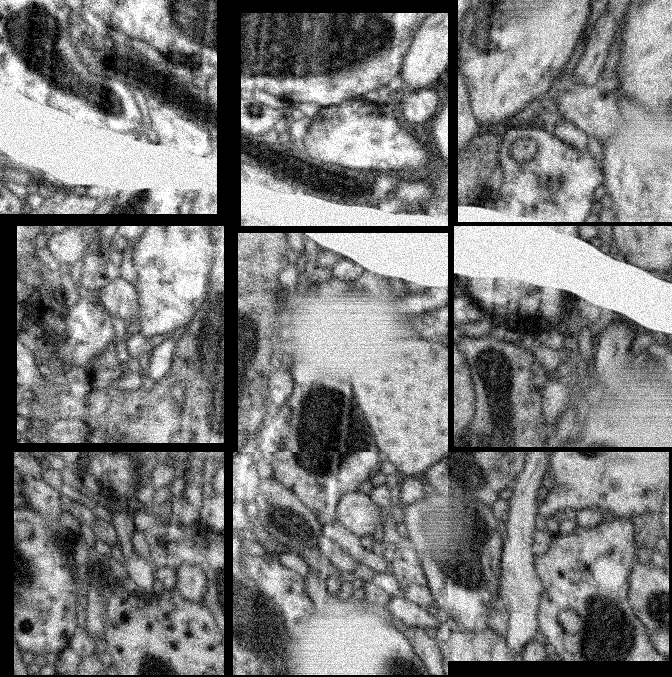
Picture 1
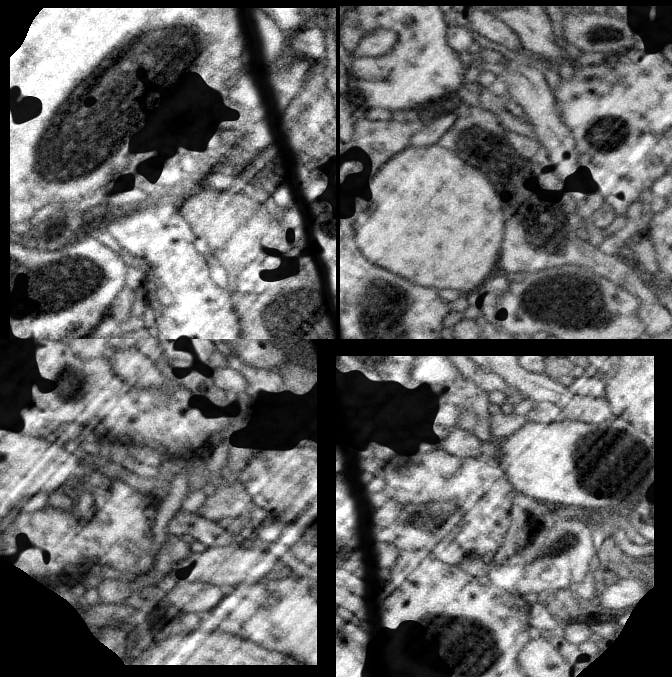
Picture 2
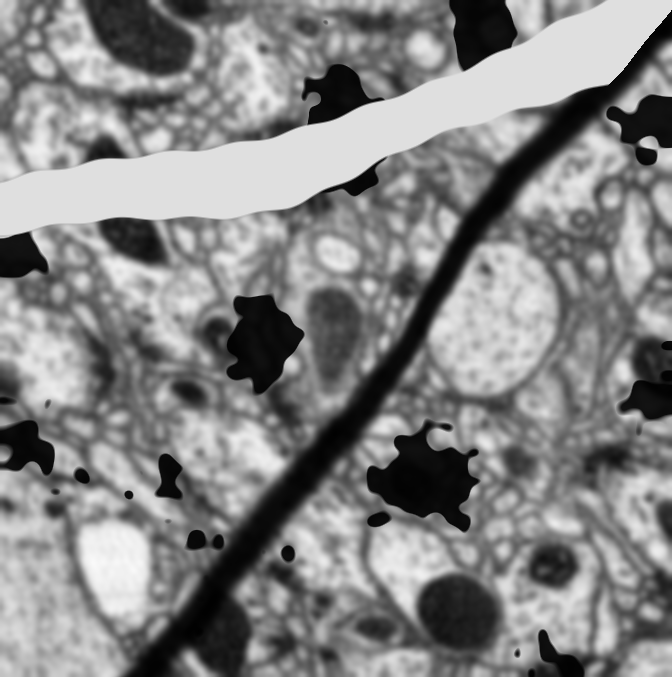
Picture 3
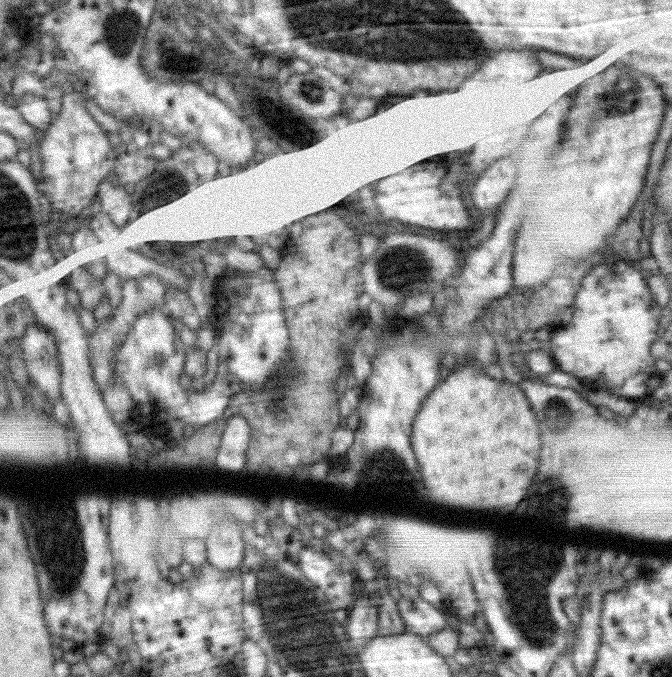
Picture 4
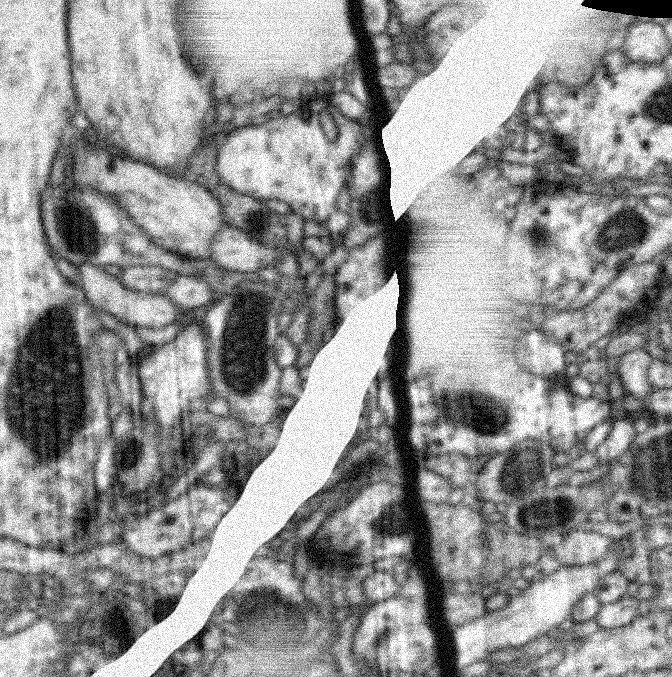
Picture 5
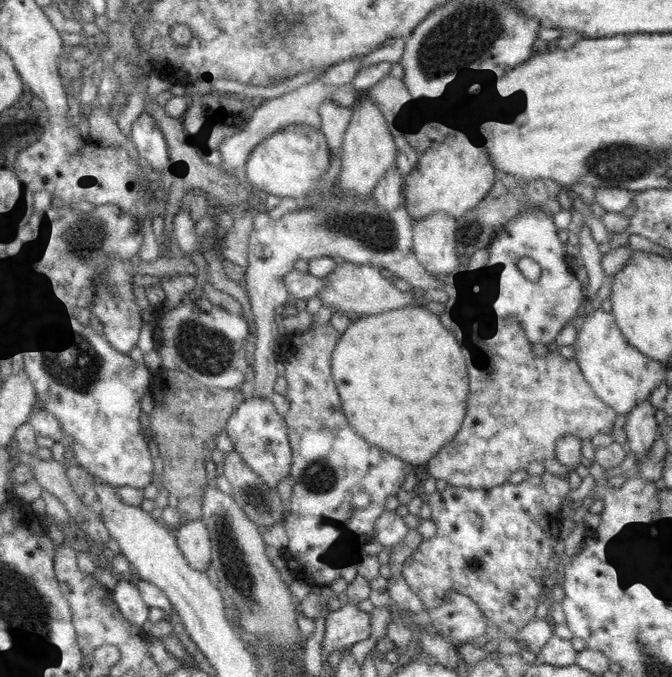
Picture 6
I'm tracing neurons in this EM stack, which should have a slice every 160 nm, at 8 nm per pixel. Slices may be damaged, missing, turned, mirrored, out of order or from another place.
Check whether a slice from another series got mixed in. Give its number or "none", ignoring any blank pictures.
none

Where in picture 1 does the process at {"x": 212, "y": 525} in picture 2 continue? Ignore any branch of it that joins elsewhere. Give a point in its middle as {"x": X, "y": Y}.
{"x": 35, "y": 575}

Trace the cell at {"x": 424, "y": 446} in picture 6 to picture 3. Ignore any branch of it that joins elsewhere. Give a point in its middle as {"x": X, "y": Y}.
{"x": 490, "y": 315}

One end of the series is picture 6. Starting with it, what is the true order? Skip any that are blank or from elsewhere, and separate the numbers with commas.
6, 5, 4, 1, 2, 3

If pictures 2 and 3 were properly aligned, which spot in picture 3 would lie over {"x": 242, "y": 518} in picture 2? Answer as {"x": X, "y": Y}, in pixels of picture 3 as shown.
{"x": 148, "y": 435}

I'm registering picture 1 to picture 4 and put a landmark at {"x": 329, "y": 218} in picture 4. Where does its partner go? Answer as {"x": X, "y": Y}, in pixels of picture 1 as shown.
{"x": 252, "y": 173}

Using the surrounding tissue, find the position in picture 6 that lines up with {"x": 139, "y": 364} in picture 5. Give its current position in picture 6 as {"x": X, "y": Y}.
{"x": 315, "y": 123}

